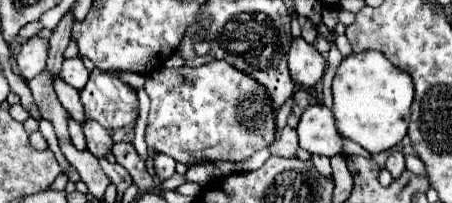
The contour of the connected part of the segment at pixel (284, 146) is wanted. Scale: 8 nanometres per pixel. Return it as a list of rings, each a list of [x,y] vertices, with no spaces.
[[[284,127],[276,141],[268,147],[272,155],[276,157],[296,157],[296,149],[298,149],[298,137],[296,137],[296,129]]]

